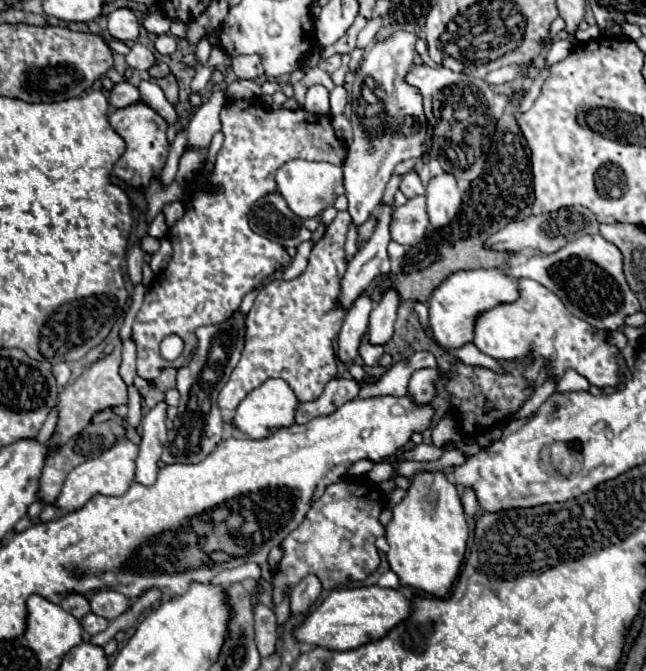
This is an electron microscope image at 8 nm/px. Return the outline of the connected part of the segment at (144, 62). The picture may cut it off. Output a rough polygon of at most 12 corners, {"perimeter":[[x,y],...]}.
{"perimeter":[[134,44],[125,56],[127,65],[148,70],[154,62],[152,50]]}

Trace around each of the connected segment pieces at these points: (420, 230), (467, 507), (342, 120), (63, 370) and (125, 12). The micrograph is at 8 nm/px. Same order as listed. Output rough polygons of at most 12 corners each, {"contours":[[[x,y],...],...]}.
{"contours":[[[426,196],[396,208],[392,240],[416,246],[428,230]],[[472,490],[462,496],[464,514],[468,518],[478,512],[478,502]],[[334,116],[332,126],[344,142],[352,140],[350,120]],[[66,362],[52,366],[58,384],[64,386],[70,380],[70,366]],[[130,8],[108,14],[108,32],[134,42],[140,24]]]}

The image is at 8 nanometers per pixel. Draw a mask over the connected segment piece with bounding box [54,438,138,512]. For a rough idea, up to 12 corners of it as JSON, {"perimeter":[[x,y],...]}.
{"perimeter":[[128,438],[68,474],[54,504],[78,510],[96,494],[124,494],[138,444]]}

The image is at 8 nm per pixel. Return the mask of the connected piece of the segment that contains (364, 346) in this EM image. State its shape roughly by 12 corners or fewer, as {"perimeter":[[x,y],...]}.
{"perimeter":[[366,342],[360,344],[360,356],[366,366],[378,366],[382,346],[372,346]]}

